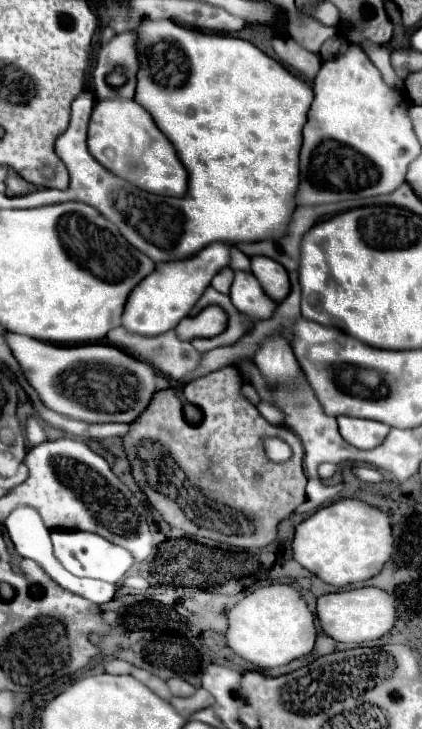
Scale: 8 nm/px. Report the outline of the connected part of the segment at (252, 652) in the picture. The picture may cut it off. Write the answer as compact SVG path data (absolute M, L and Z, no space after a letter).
M267 585L255 589L227 611L227 621L227 647L263 671L309 655L317 635L313 623L315 617L307 609L305 599L289 585Z

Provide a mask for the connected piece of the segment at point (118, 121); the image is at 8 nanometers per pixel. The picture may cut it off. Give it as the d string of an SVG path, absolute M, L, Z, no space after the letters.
M133 99L129 101L97 101L87 137L89 153L113 175L125 179L133 187L169 197L183 197L187 191L187 173L169 139L157 129L153 119Z

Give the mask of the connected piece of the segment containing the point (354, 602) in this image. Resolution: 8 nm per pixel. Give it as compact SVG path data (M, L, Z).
M377 587L329 593L317 599L317 619L325 635L339 643L365 643L383 637L395 623L395 599Z

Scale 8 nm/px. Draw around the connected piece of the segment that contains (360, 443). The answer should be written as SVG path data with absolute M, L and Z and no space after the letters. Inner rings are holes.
M337 417L339 433L345 441L355 445L357 449L373 449L381 445L381 441L389 433L389 425L371 421L371 419L355 419L355 417Z

